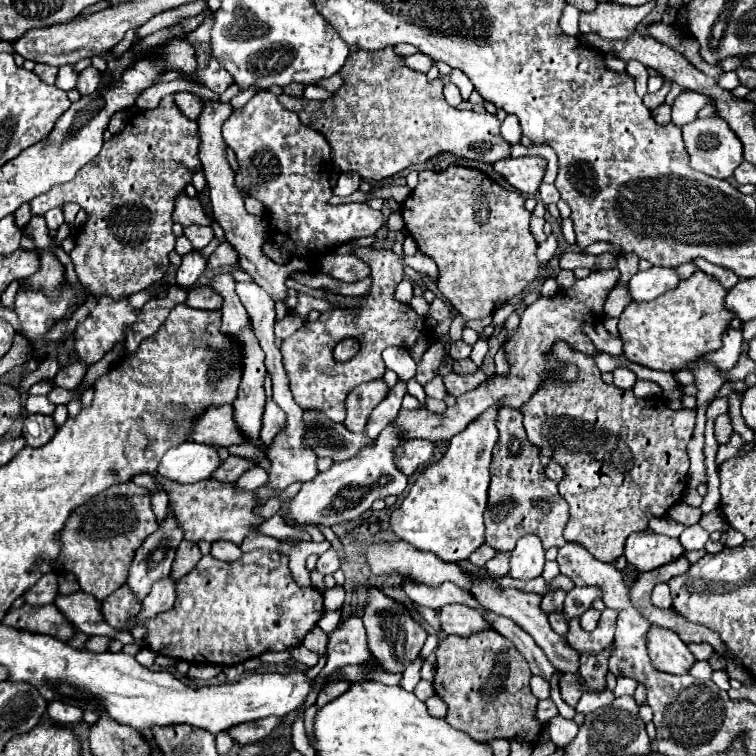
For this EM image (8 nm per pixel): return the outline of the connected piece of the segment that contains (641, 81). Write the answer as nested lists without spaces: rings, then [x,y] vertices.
[[[638,61],[626,62],[626,72],[635,78],[635,91],[642,98],[647,94],[647,81],[649,74],[645,66]]]

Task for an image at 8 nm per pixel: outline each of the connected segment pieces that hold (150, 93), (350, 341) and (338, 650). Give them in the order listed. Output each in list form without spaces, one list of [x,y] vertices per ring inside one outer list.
[[[176,79],[170,82],[158,83],[146,89],[142,94],[140,94],[140,96],[138,96],[135,106],[142,111],[154,109],[158,106],[159,100],[166,95],[184,91],[195,93],[208,100],[219,101],[220,97],[219,94],[212,92],[203,84]]]
[[[346,338],[346,340],[342,340],[342,342],[336,346],[336,350],[334,350],[334,360],[346,362],[346,360],[350,360],[352,356],[356,356],[358,350],[360,350],[360,342],[358,342],[356,338]]]
[[[352,616],[346,622],[342,622],[334,634],[328,638],[328,662],[321,670],[316,679],[316,686],[308,695],[301,709],[304,711],[316,702],[317,696],[324,686],[324,678],[336,670],[342,668],[344,664],[366,664],[368,660],[374,660],[368,640],[366,640],[366,630],[360,618]]]

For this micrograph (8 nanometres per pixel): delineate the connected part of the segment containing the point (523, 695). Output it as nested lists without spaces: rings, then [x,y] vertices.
[[[480,630],[472,636],[446,636],[436,648],[434,690],[448,704],[446,722],[466,732],[476,742],[516,736],[536,742],[542,724],[536,720],[536,698],[530,692],[530,668],[510,640],[496,630]]]

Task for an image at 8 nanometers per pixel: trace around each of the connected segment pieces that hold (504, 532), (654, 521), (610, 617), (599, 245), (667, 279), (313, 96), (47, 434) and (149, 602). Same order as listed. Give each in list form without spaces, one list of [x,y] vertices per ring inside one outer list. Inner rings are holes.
[[[500,408],[496,416],[498,442],[492,452],[492,480],[488,488],[488,508],[484,512],[486,544],[500,552],[512,552],[520,536],[536,532],[544,550],[566,544],[562,530],[568,522],[568,502],[558,494],[556,482],[548,480],[544,466],[540,464],[540,450],[526,438],[522,426],[522,412],[512,408]]]
[[[664,516],[664,518],[650,518],[650,530],[656,534],[666,534],[666,536],[674,536],[678,538],[680,532],[680,524],[674,522],[672,518]]]
[[[604,610],[600,616],[600,622],[596,626],[596,630],[592,632],[584,632],[580,626],[579,618],[575,618],[568,622],[568,634],[566,640],[568,644],[572,644],[572,648],[576,648],[578,652],[592,652],[598,654],[598,650],[604,650],[606,646],[610,646],[614,640],[616,631],[616,610]]]
[[[596,242],[588,246],[585,250],[585,254],[590,254],[590,255],[600,255],[603,253],[612,253],[619,255],[621,253],[621,248],[614,248],[611,244],[607,242]]]
[[[652,266],[646,272],[638,272],[632,276],[630,280],[630,294],[636,302],[644,302],[644,300],[654,300],[660,294],[676,288],[676,284],[680,282],[680,274],[674,268],[660,268],[660,266]]]
[[[305,86],[304,98],[307,100],[324,101],[332,97],[332,93],[318,86]]]
[[[30,414],[30,416],[24,418],[24,432],[22,432],[22,436],[26,438],[26,442],[32,448],[44,446],[54,434],[56,434],[56,426],[54,426],[52,416]]]
[[[164,578],[164,580],[158,580],[150,594],[144,598],[142,602],[142,612],[134,618],[134,622],[144,622],[144,620],[150,620],[154,616],[158,616],[160,612],[166,612],[174,606],[174,600],[176,600],[176,582],[170,580],[170,578]]]

